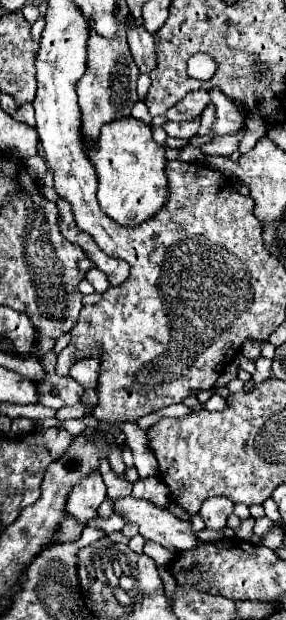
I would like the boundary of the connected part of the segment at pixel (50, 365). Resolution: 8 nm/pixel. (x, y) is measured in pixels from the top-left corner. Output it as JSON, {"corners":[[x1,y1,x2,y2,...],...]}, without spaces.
{"corners":[[50,351,46,357,40,357,44,369,48,371,46,381,36,383,40,389,40,405,62,409,66,405,76,405,82,397,82,385,76,383,72,377,58,377,54,371,56,355]]}

